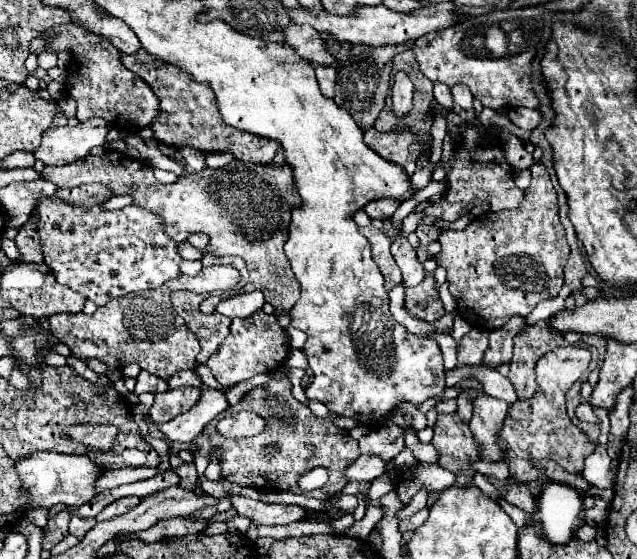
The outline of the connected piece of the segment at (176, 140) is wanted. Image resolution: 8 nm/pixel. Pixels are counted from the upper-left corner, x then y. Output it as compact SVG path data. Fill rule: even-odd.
M138 50L136 54L122 54L122 62L128 70L138 74L158 96L160 100L160 114L156 120L152 120L150 128L154 132L154 138L166 146L192 146L202 152L232 152L242 162L272 162L276 152L280 150L280 144L270 138L262 138L250 132L240 132L228 126L216 106L214 92L208 84L194 82L192 78L186 78L182 70L174 70L174 66L166 66L166 62L158 62L158 58L150 58L146 50Z

